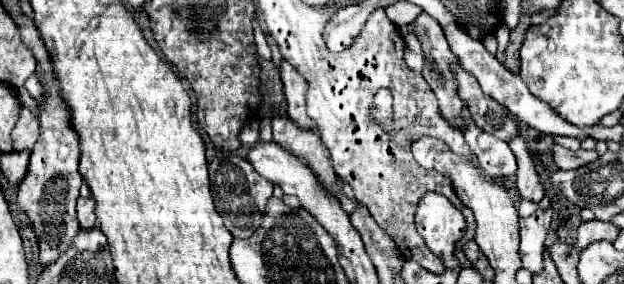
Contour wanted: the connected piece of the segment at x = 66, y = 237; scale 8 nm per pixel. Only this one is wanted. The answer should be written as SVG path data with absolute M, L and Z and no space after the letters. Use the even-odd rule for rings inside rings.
M33 21L31 25L27 25L27 29L21 31L21 39L33 51L37 67L47 73L47 105L41 107L41 135L31 151L29 173L23 179L23 185L19 185L17 205L31 221L31 227L39 241L39 261L43 267L47 267L65 253L73 237L79 233L75 201L79 197L83 177L79 173L79 143L71 125L67 125L67 111L59 101L59 93L55 93L55 75L51 73L51 61L47 61L47 49L43 49L43 41Z

